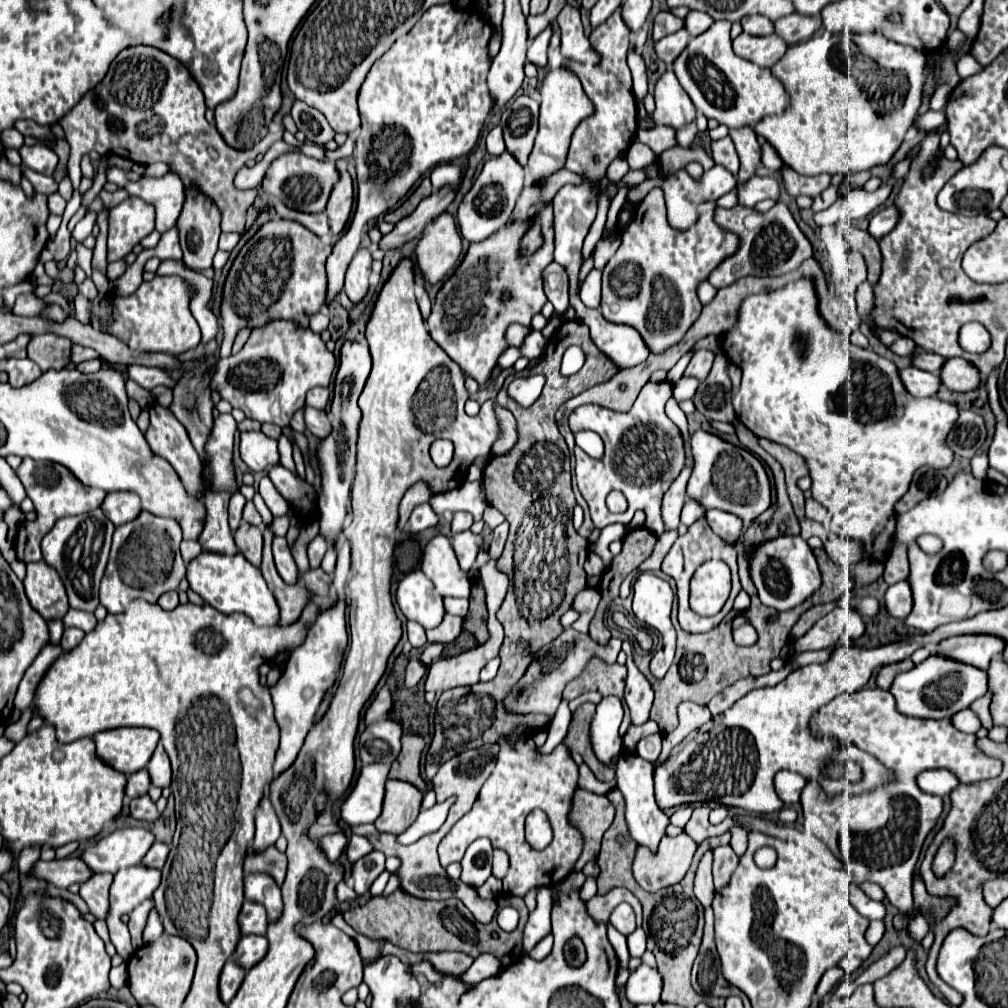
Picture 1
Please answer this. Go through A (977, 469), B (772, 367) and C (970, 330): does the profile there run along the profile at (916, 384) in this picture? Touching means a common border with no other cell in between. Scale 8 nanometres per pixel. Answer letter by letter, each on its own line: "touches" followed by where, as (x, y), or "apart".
A: apart
B: touches (908, 391)
C: apart

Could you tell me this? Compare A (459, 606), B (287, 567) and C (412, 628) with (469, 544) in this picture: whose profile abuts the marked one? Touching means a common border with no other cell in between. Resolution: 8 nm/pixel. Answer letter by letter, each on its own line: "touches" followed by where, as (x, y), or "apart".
A: apart
B: apart
C: apart

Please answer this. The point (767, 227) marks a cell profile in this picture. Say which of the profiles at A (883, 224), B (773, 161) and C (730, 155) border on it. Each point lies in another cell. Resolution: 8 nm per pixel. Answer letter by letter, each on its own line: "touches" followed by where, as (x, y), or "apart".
A: apart
B: apart
C: apart

